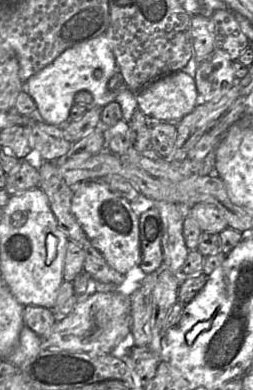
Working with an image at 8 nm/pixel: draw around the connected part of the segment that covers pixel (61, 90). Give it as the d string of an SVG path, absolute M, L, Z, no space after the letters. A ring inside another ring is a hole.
M103 33L94 39L66 49L53 62L44 67L38 73L33 75L26 83L24 83L24 91L32 97L36 104L37 118L50 125L63 127L69 122L70 109L75 104L74 97L79 91L82 90L88 91L93 96L91 106L103 108L110 102L117 101L122 110L123 120L129 123L134 111L138 108L138 93L134 93L129 90L124 83L124 80L118 82L117 87L114 90L109 90L108 82L116 72L117 64L112 52L110 38L106 33ZM96 69L100 69L102 71L102 76L99 79L94 77L94 71Z

